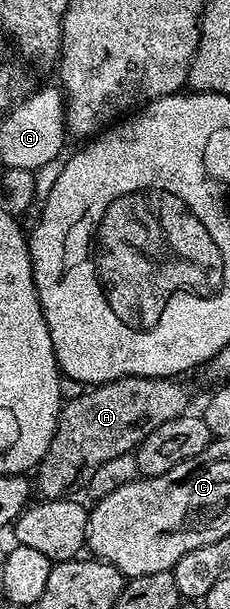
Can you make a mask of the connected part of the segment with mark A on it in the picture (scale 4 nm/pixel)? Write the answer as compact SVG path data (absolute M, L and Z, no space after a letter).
M131 375L125 379L115 379L109 383L101 383L93 386L91 389L85 389L80 397L74 397L73 400L65 402L60 408L60 416L56 422L56 432L54 437L50 441L48 446L48 454L40 460L38 466L35 468L34 476L36 475L36 483L34 479L34 487L41 491L41 496L44 499L63 499L73 494L72 490L75 487L83 488L90 481L90 477L94 477L94 473L98 473L98 469L101 465L106 465L106 461L110 461L114 457L119 455L126 455L135 452L136 448L140 446L140 442L146 437L150 437L150 433L154 433L154 429L158 429L158 425L162 425L166 421L171 419L177 419L180 415L185 414L189 410L188 407L188 391L180 384L179 378L173 377L170 379L151 379L150 377L138 377L137 375Z

